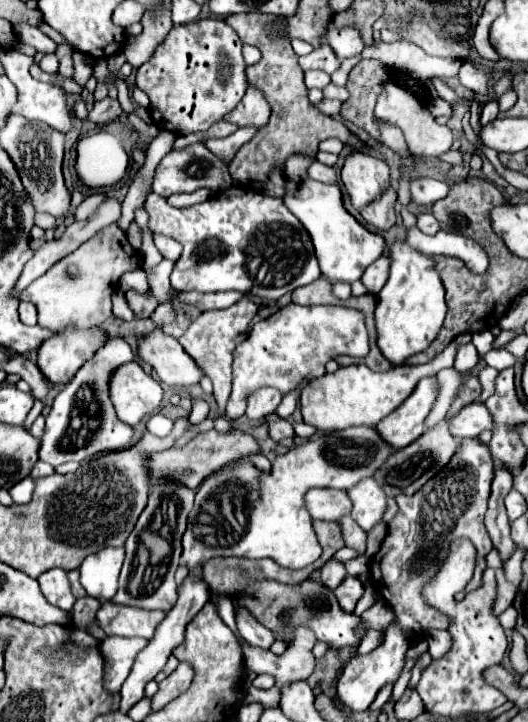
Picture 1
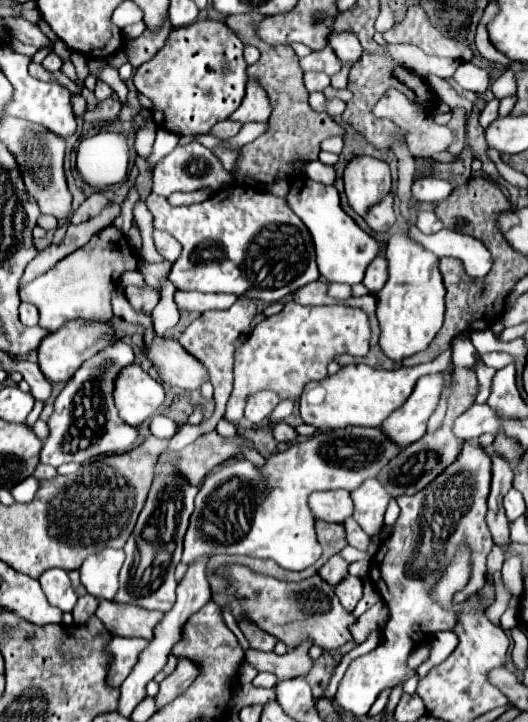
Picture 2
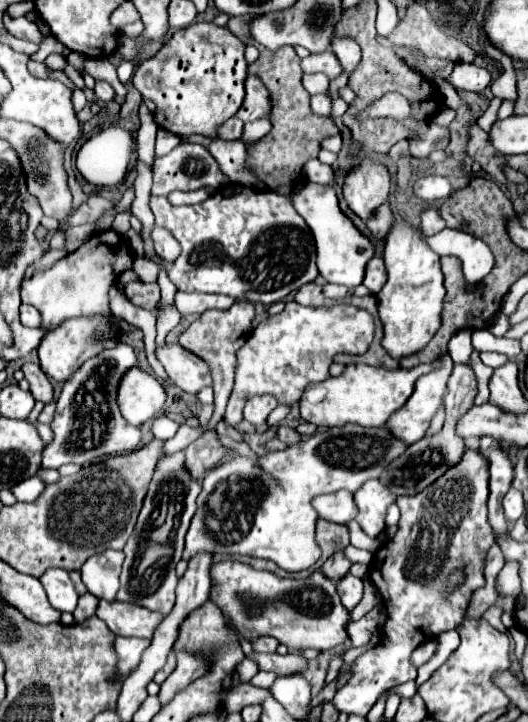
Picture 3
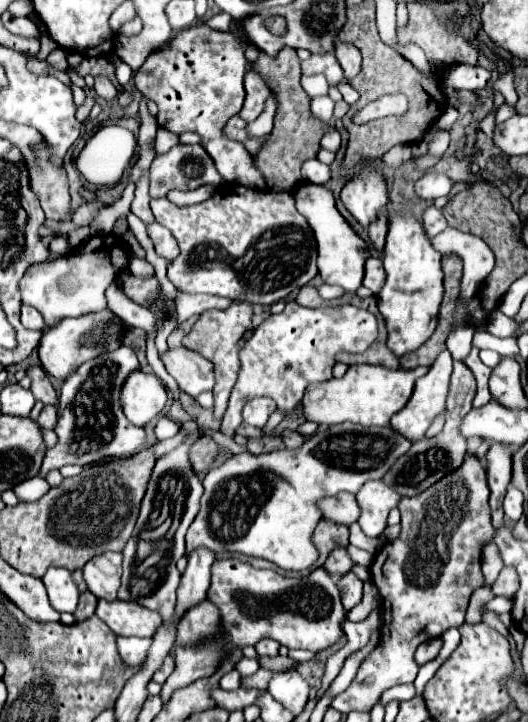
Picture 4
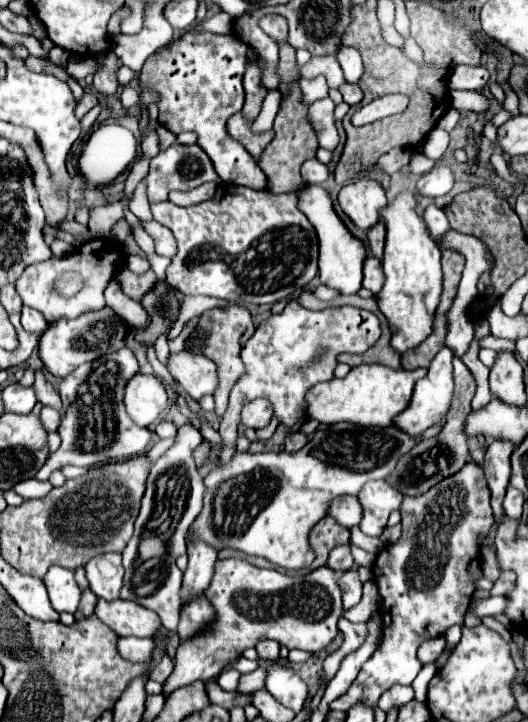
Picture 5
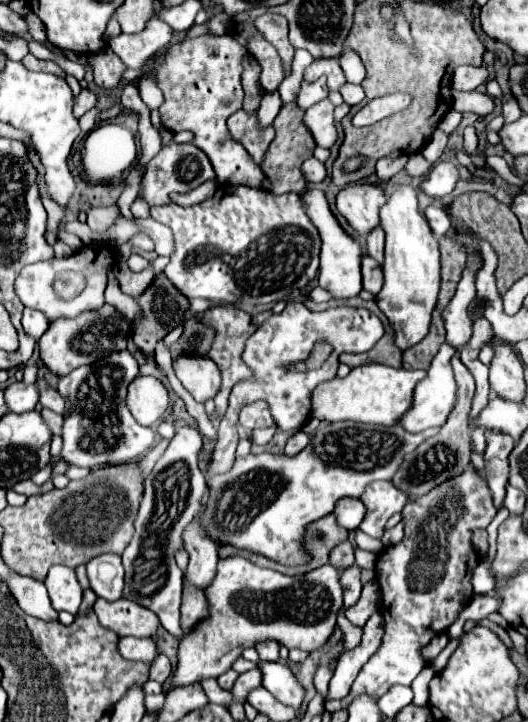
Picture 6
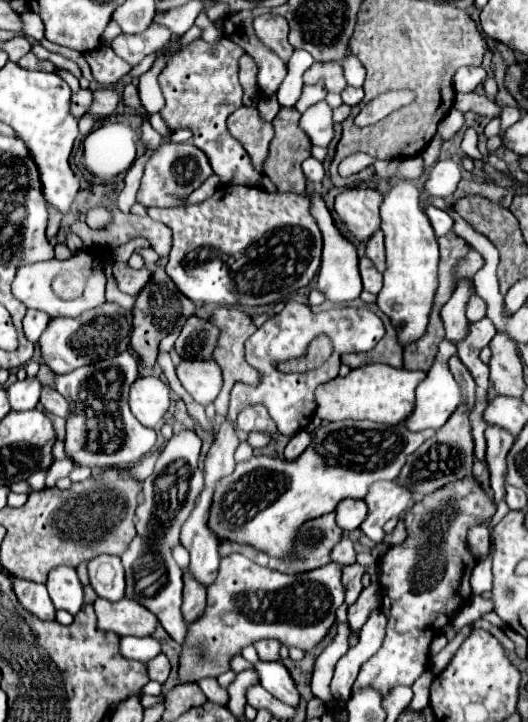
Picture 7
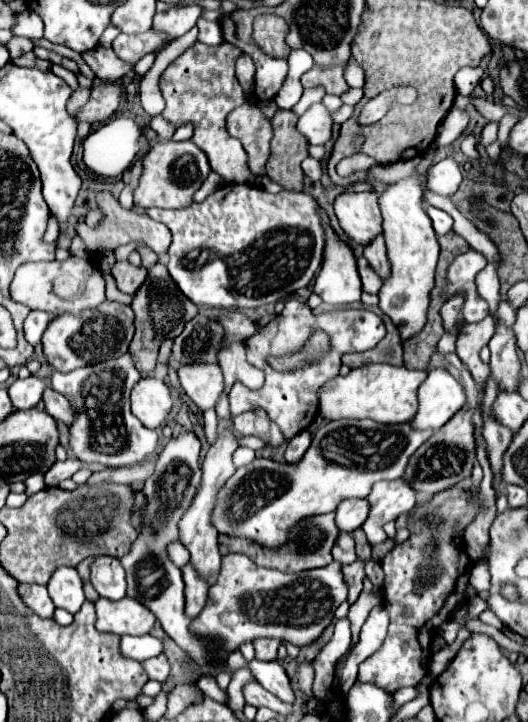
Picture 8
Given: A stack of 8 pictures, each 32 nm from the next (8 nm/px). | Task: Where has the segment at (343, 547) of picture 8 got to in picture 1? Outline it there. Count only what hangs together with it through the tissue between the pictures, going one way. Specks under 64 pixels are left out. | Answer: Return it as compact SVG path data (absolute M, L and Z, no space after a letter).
M336 558L328 560L328 562L320 568L320 580L322 580L322 584L328 584L328 588L332 588L332 590L334 590L344 578L346 578L346 564L340 562L340 560L336 560Z

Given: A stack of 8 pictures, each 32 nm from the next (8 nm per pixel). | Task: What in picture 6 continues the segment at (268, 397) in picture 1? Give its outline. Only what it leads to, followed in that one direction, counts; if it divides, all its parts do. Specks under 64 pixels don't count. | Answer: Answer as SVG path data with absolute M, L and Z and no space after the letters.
M256 402L250 406L244 406L242 414L240 414L240 426L244 430L254 430L254 428L270 428L274 426L274 420L270 416L270 410L264 402Z

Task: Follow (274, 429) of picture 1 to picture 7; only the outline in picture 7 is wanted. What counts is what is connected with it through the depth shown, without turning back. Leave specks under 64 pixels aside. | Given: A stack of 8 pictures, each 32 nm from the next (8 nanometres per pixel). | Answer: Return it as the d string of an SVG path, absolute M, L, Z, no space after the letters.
M306 430L296 432L296 436L290 438L290 442L288 442L286 450L284 450L284 458L286 460L296 460L308 448L308 444L310 444L310 434Z

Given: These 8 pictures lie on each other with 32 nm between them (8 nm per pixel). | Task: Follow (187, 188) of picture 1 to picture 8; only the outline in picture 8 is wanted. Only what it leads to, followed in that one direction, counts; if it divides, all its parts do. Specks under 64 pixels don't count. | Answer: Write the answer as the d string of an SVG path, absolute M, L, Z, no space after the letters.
M158 140L150 146L150 152L142 158L142 174L134 188L134 204L140 208L188 208L194 202L194 192L210 174L208 156L192 142Z

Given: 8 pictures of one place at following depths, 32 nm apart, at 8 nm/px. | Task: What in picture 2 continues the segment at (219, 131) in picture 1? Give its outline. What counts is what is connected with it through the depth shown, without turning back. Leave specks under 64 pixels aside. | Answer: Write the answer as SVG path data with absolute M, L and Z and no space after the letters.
M224 120L222 124L216 124L216 128L212 128L212 136L216 136L216 138L232 138L232 136L236 136L238 132L240 132L240 128L242 128L242 124L240 122L236 122L236 120Z

